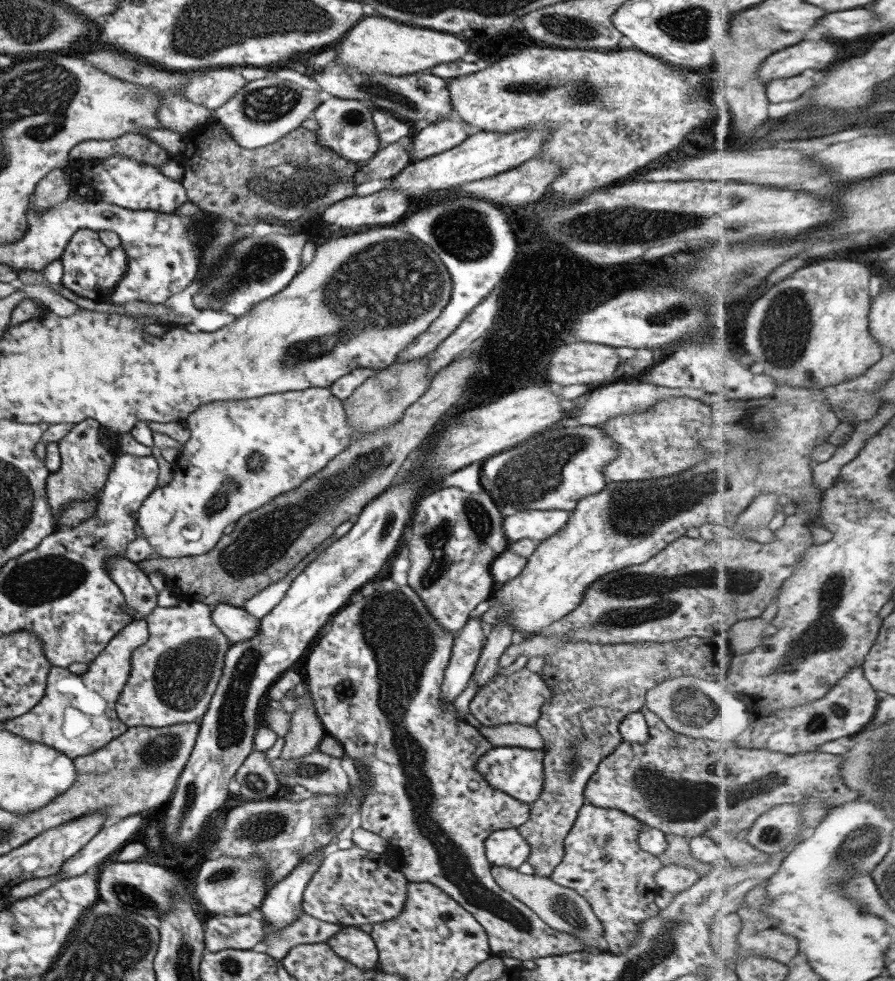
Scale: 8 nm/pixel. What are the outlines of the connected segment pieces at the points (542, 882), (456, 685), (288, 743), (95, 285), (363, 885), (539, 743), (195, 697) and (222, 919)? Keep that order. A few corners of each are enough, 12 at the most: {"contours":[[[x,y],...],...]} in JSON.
{"contours":[[[492,867],[548,927],[605,951],[590,903],[550,877]],[[481,617],[458,632],[441,684],[441,702],[464,692],[486,636]],[[307,688],[279,757],[316,751],[326,734]],[[97,231],[72,235],[61,284],[96,302],[111,300],[126,272],[121,246]],[[353,845],[324,857],[302,913],[346,927],[393,919],[409,880]],[[532,725],[481,726],[478,732],[494,747],[536,750],[545,746]],[[213,605],[146,616],[115,706],[126,727],[201,722],[232,645]],[[208,916],[204,952],[252,950],[263,942],[267,920]]]}

